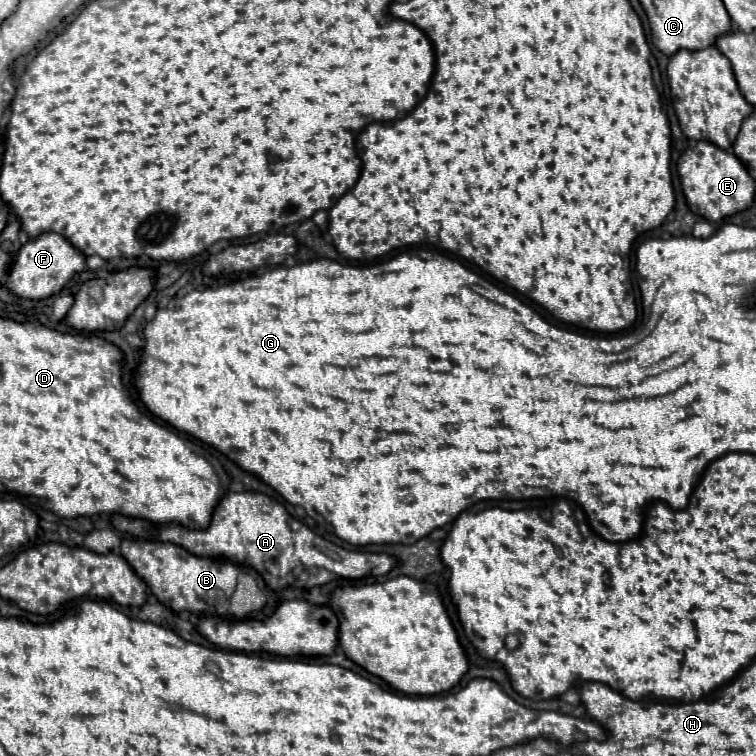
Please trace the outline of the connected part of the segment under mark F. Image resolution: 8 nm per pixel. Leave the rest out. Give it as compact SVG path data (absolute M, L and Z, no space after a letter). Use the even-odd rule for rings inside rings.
M39 234L35 238L29 238L25 246L21 246L15 264L9 272L7 278L7 288L21 298L29 298L29 300L41 300L41 298L49 298L51 294L61 292L63 288L71 288L79 282L79 274L85 270L85 256L79 254L79 250L75 250L75 246L71 246L67 242L67 238L63 238L61 234Z

